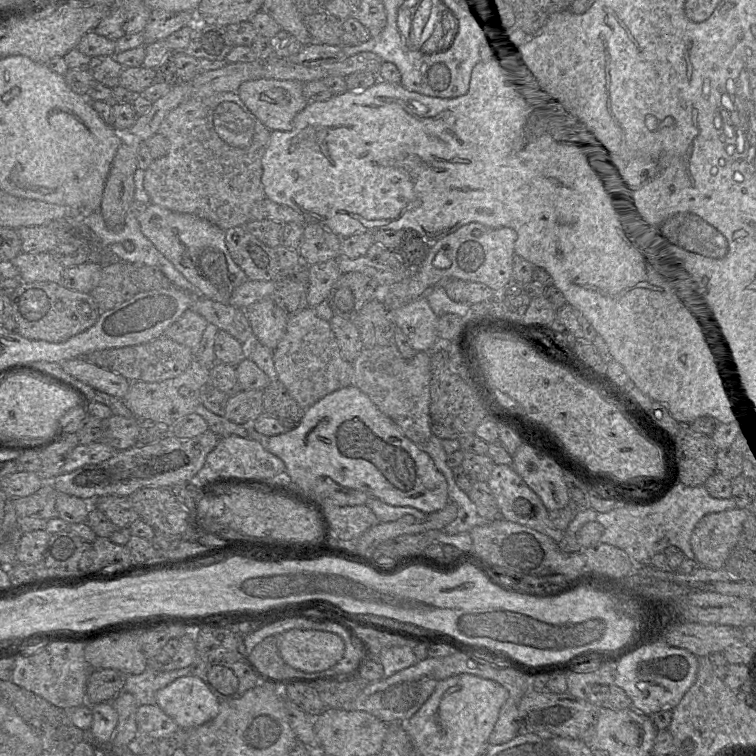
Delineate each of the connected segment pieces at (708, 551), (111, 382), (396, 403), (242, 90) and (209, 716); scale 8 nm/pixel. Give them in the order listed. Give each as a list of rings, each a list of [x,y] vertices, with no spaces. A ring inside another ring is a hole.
[[[738,508],[704,516],[690,538],[695,560],[704,568],[722,569],[748,517],[748,509]]]
[[[75,358],[62,363],[66,373],[89,385],[95,390],[121,398],[129,390],[131,382],[125,377],[87,362],[83,358]]]
[[[394,344],[363,348],[353,363],[354,385],[401,429],[403,434],[423,448],[432,436],[430,418],[430,352],[417,352],[413,359],[405,359]]]
[[[260,78],[242,83],[237,94],[251,113],[270,131],[289,131],[296,115],[308,104],[303,95],[304,83],[296,80]]]
[[[193,675],[180,677],[159,689],[157,705],[180,729],[192,729],[212,721],[220,711],[220,702],[208,686]]]

